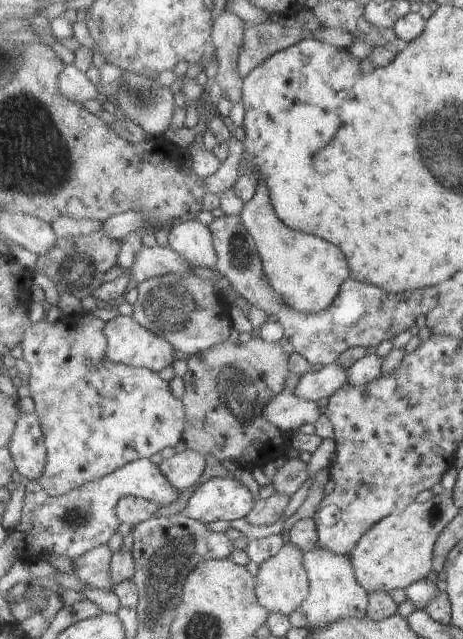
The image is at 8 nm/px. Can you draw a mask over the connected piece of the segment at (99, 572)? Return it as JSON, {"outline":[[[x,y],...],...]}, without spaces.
{"outline":[[[108,545],[96,547],[79,560],[73,561],[75,572],[72,574],[75,574],[87,588],[112,592],[116,585],[113,577],[114,554],[114,550]]]}

